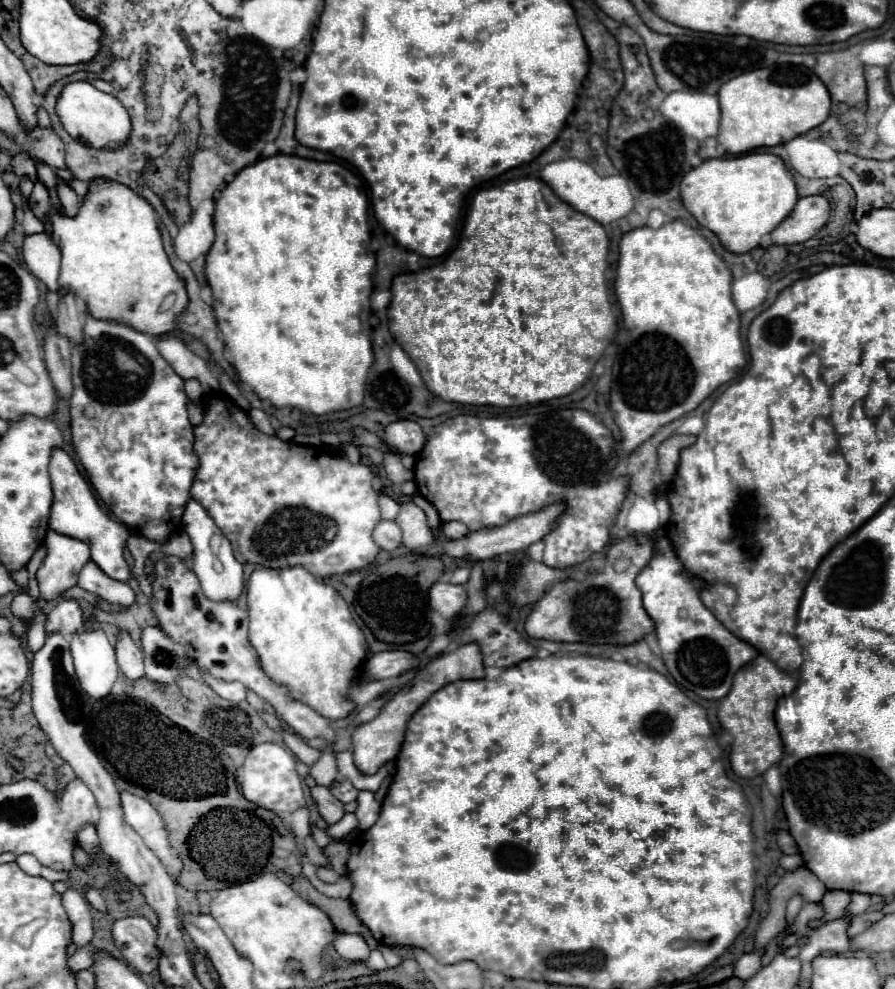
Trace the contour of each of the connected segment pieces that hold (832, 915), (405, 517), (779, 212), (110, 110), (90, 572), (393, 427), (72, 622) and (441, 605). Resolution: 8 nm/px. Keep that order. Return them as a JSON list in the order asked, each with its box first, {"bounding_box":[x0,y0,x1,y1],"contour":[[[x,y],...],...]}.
[{"bounding_box":[810,891,850,929],"contour":[[[828,891],[826,895],[824,895],[824,917],[822,919],[818,919],[818,921],[812,921],[810,923],[810,927],[812,929],[816,929],[816,927],[820,927],[822,923],[828,923],[828,921],[832,921],[832,919],[840,919],[840,917],[844,917],[844,913],[846,913],[846,909],[848,909],[848,905],[850,905],[850,893],[848,891]]]},{"bounding_box":[396,501,434,551],"contour":[[[412,501],[402,505],[396,523],[402,529],[408,551],[424,551],[434,541],[434,535],[426,523],[426,513]]]},{"bounding_box":[680,153,798,253],"contour":[[[770,153],[708,159],[684,175],[680,195],[696,221],[714,231],[720,243],[732,253],[748,253],[758,247],[760,239],[784,221],[798,201],[792,173],[780,157]]]},{"bounding_box":[56,81,130,149],"contour":[[[74,81],[64,85],[56,103],[56,113],[64,129],[76,141],[84,141],[96,149],[104,149],[108,143],[124,143],[130,135],[130,115],[126,107],[114,95],[98,91],[88,81]]]},{"bounding_box":[78,561,134,607],"contour":[[[88,561],[84,565],[84,569],[80,571],[80,581],[78,585],[90,593],[96,593],[98,597],[110,601],[110,603],[116,603],[116,605],[122,605],[122,607],[128,607],[134,603],[134,591],[130,589],[128,583],[122,583],[122,581],[116,581],[112,577],[108,577],[94,561]]]},{"bounding_box":[386,419,426,457],"contour":[[[402,419],[402,421],[390,423],[386,427],[386,443],[388,443],[388,447],[396,449],[402,455],[416,457],[420,453],[420,449],[424,447],[426,439],[416,421]]]},{"bounding_box":[46,599,84,635],"contour":[[[64,599],[46,617],[46,633],[60,629],[64,635],[72,635],[76,629],[84,627],[84,613],[78,601]]]},{"bounding_box":[430,581,466,619],"contour":[[[438,581],[430,589],[430,605],[442,617],[454,619],[466,605],[466,589],[462,585]]]}]

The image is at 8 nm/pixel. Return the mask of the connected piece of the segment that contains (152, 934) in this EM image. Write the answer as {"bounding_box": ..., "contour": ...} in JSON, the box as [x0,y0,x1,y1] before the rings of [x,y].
{"bounding_box":[112,917,158,973],"contour":[[[124,917],[112,927],[114,943],[122,951],[128,965],[140,973],[152,973],[158,967],[156,961],[156,929],[144,917]]]}

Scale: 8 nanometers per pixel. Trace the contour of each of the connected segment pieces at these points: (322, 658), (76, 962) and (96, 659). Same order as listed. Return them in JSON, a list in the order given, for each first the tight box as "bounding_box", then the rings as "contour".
[{"bounding_box":[248,567,368,719],"contour":[[[306,567],[254,569],[248,585],[248,639],[256,649],[262,669],[280,685],[292,689],[292,697],[304,701],[326,719],[346,717],[354,703],[344,693],[356,681],[360,661],[368,657],[368,645],[346,601],[328,583],[318,581]]]},{"bounding_box":[68,947,94,973],"contour":[[[80,947],[74,951],[74,955],[68,959],[68,967],[78,973],[82,969],[90,969],[94,965],[94,949],[92,947]]]},{"bounding_box":[70,629,120,699],"contour":[[[102,629],[76,631],[70,637],[70,649],[82,689],[92,699],[106,697],[120,677],[114,647],[106,633]]]}]

